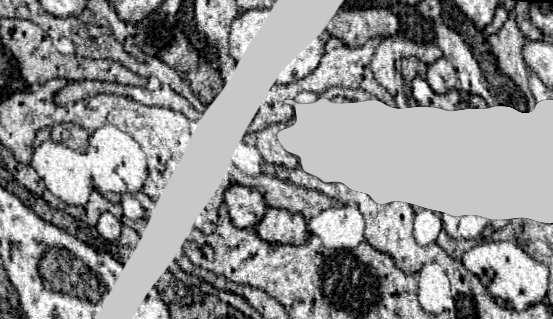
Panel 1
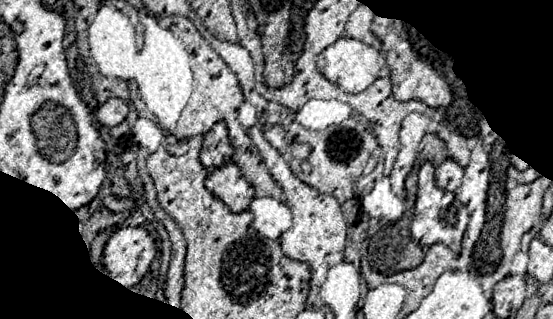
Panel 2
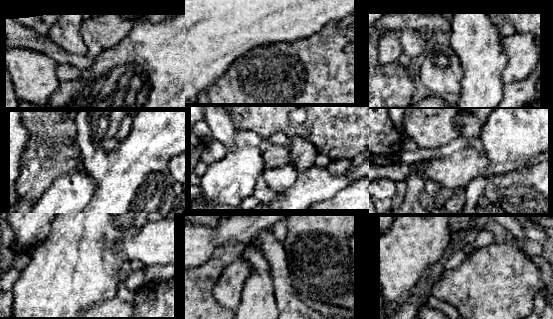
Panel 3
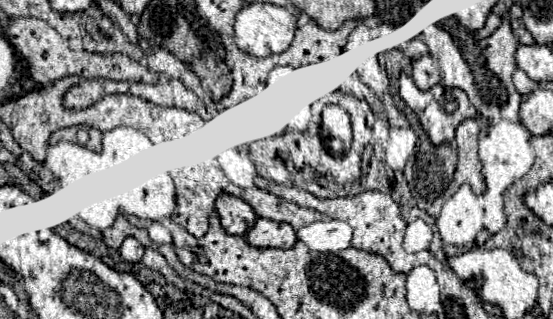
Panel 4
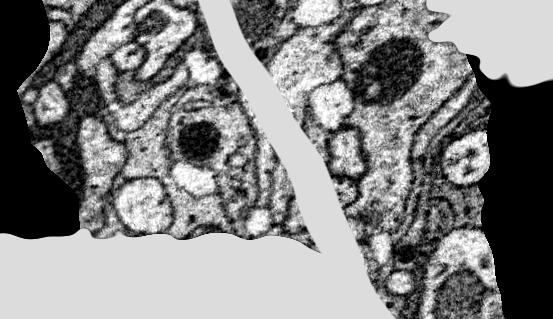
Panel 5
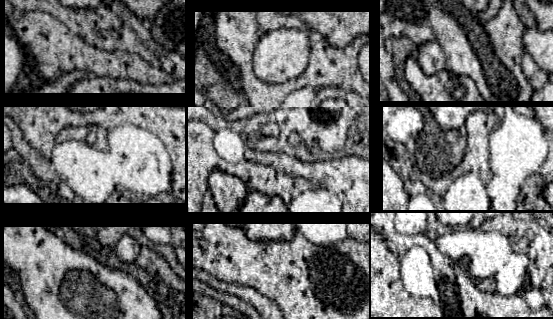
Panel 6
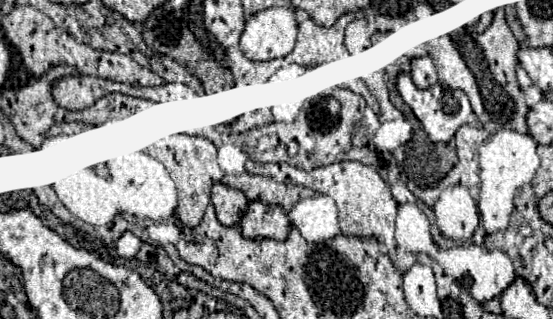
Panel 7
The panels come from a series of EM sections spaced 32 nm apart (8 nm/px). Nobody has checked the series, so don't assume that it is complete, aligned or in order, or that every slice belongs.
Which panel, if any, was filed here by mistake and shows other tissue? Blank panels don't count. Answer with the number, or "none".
3

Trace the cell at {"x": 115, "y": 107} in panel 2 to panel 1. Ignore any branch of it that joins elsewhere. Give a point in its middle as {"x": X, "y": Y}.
{"x": 110, "y": 227}

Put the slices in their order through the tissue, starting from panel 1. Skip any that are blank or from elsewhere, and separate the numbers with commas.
1, 4, 6, 7, 5, 2

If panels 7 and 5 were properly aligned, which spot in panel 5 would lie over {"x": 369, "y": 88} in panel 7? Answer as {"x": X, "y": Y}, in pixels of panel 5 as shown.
{"x": 161, "y": 102}

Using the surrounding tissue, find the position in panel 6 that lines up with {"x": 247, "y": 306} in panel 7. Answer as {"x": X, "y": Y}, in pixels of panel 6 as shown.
{"x": 251, "y": 308}

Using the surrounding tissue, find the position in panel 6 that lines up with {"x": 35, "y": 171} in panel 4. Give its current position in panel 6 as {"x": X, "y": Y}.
{"x": 43, "y": 172}

